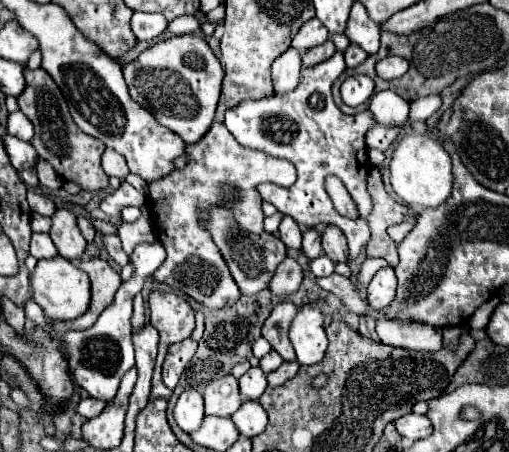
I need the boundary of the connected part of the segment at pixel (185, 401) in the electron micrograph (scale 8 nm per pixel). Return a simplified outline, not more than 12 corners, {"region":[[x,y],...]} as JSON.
{"region":[[184,390],[174,420],[184,432],[194,432],[204,418],[202,394]]}

